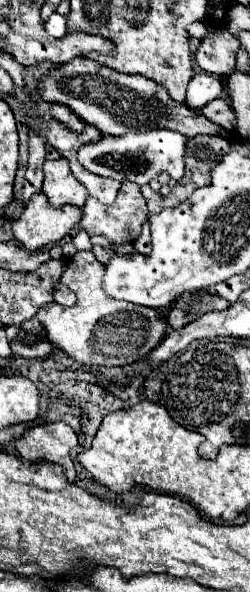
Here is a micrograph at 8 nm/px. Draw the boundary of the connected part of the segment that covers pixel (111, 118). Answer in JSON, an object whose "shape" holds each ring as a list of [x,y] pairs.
{"shape":[[[77,57],[65,65],[59,65],[51,75],[43,77],[39,91],[45,101],[71,105],[79,117],[95,125],[107,135],[123,135],[127,131],[153,131],[153,129],[173,129],[187,137],[193,135],[219,135],[221,127],[209,121],[203,113],[185,107],[171,99],[163,85],[157,85],[143,75],[125,75],[107,65],[91,61],[87,57]]]}

